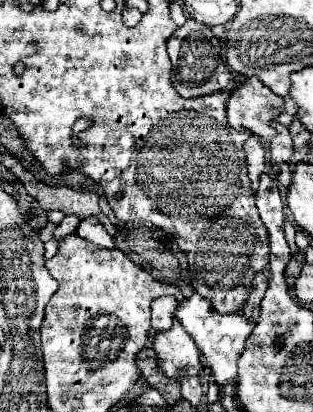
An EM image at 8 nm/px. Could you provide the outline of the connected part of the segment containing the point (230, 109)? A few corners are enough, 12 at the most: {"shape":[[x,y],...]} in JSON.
{"shape":[[256,76],[226,102],[228,124],[272,140],[284,98]]}

